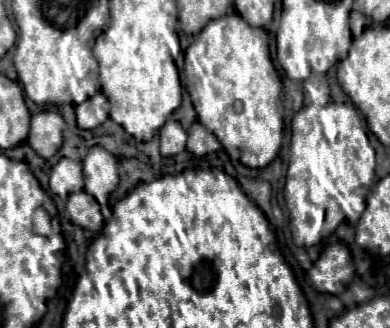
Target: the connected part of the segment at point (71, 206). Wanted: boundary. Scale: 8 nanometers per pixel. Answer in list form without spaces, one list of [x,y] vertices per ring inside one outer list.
[[[85,191],[73,193],[67,199],[67,213],[75,225],[89,229],[93,233],[101,231],[105,223],[99,203],[95,201],[95,197],[91,197]]]

